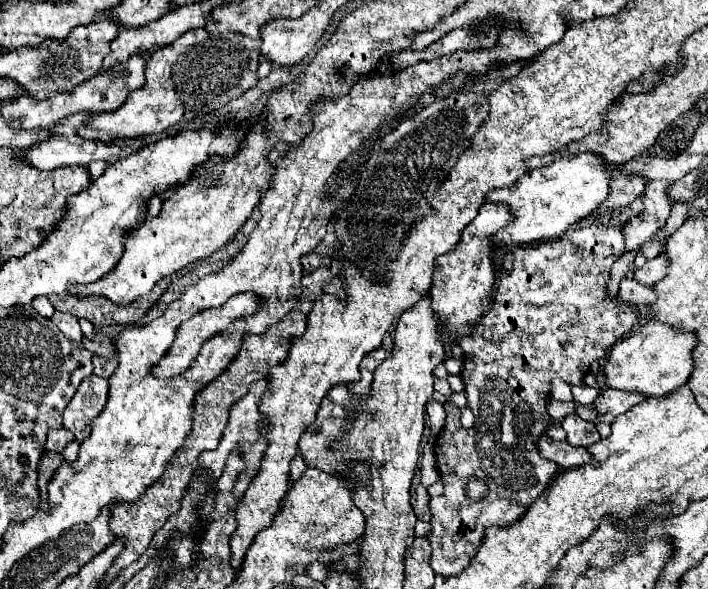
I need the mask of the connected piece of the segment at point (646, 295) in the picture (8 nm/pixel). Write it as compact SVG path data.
M624 278L620 282L618 296L622 304L634 304L634 306L646 306L646 304L652 304L652 300L656 300L656 296L652 296L652 288L644 288L642 284L638 286L632 278Z

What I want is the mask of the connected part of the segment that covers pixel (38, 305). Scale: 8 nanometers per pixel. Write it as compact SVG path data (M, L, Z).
M40 296L32 302L32 306L44 316L44 318L50 318L54 314L54 308L52 308L52 302L46 298L46 296Z

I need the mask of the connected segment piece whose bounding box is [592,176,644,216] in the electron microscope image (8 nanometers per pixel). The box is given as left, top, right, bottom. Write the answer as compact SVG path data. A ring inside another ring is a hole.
M618 176L610 180L610 194L606 200L592 212L592 216L604 216L608 210L624 208L632 204L644 192L644 180L640 176Z

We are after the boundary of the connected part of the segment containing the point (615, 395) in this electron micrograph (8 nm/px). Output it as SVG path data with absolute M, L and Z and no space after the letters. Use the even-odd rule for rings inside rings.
M602 388L600 396L594 402L594 410L598 412L598 420L594 420L594 426L598 428L600 436L610 434L610 424L614 422L616 416L628 412L634 404L644 400L646 396L636 394L636 392L618 392L612 388Z

